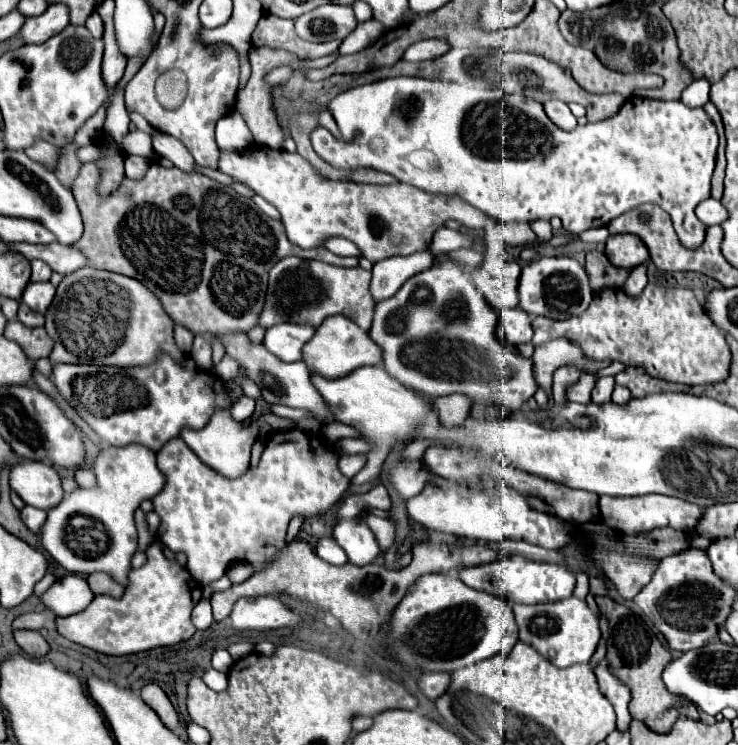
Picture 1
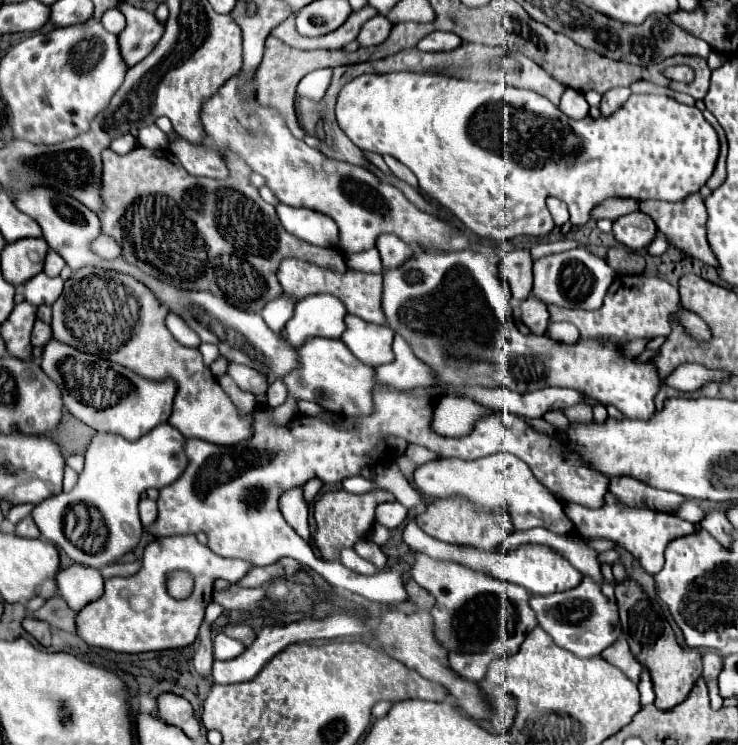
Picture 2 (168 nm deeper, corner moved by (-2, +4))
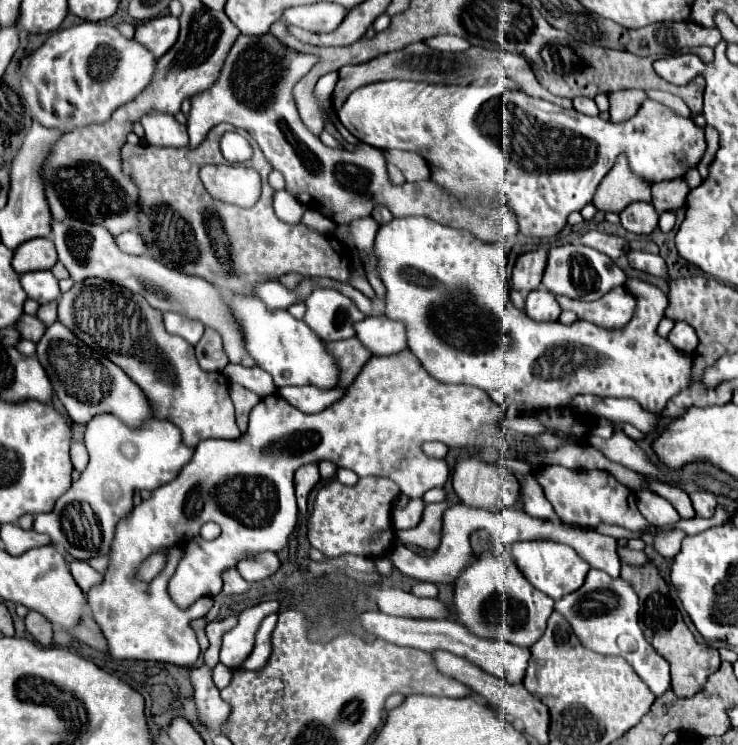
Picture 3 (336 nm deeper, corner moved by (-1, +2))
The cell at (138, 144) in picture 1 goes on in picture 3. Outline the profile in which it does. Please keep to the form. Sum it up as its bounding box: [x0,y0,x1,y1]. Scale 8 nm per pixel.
[141,113,187,147]

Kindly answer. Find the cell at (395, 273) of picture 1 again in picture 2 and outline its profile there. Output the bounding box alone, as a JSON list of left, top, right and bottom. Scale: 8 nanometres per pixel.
[376,233,412,269]

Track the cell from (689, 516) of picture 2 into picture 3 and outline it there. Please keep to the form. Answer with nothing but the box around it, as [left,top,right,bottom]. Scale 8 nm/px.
[637,491,679,525]

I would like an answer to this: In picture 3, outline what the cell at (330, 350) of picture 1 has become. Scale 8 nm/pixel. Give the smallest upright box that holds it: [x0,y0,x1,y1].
[353,317,407,357]

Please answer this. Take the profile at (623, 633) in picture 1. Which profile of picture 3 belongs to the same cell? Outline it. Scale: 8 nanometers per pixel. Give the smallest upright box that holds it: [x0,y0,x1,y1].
[621,565,721,697]

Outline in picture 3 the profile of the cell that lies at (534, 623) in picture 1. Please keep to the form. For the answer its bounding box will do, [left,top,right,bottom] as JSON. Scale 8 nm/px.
[553,569,671,697]

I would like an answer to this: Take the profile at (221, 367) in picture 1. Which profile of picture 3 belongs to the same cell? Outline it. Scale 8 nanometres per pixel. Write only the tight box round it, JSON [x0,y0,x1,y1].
[223,363,277,397]

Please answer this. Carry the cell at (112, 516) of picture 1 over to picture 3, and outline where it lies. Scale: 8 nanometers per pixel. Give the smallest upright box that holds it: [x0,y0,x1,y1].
[33,415,195,561]

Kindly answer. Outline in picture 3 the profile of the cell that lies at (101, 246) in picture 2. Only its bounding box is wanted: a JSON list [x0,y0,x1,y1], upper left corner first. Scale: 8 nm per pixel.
[115,231,145,255]

